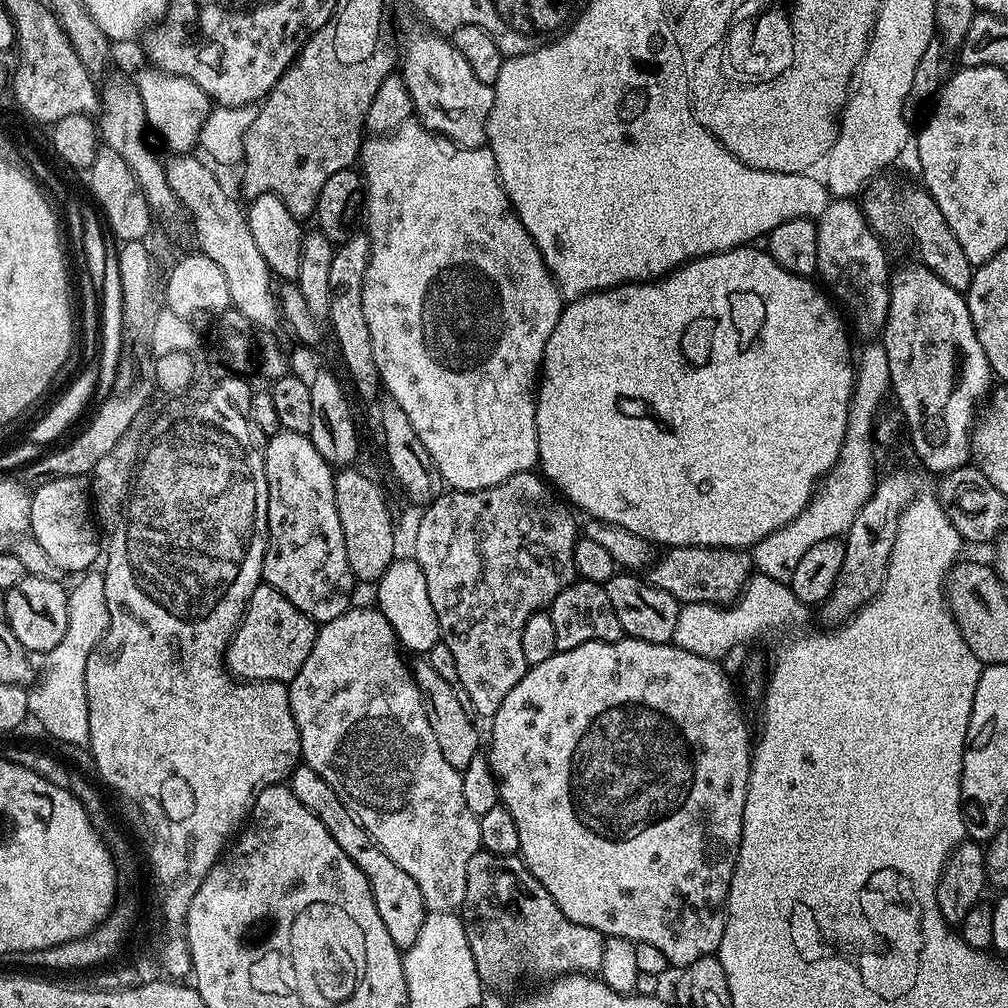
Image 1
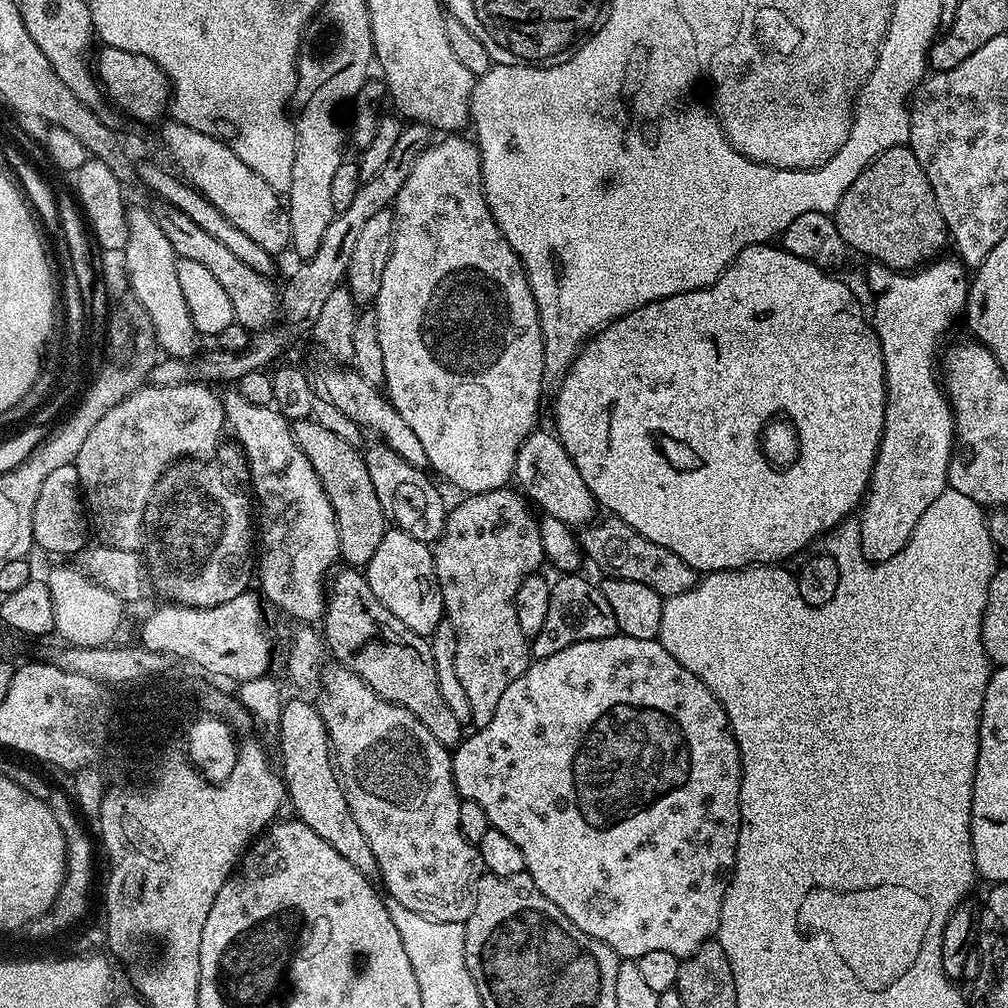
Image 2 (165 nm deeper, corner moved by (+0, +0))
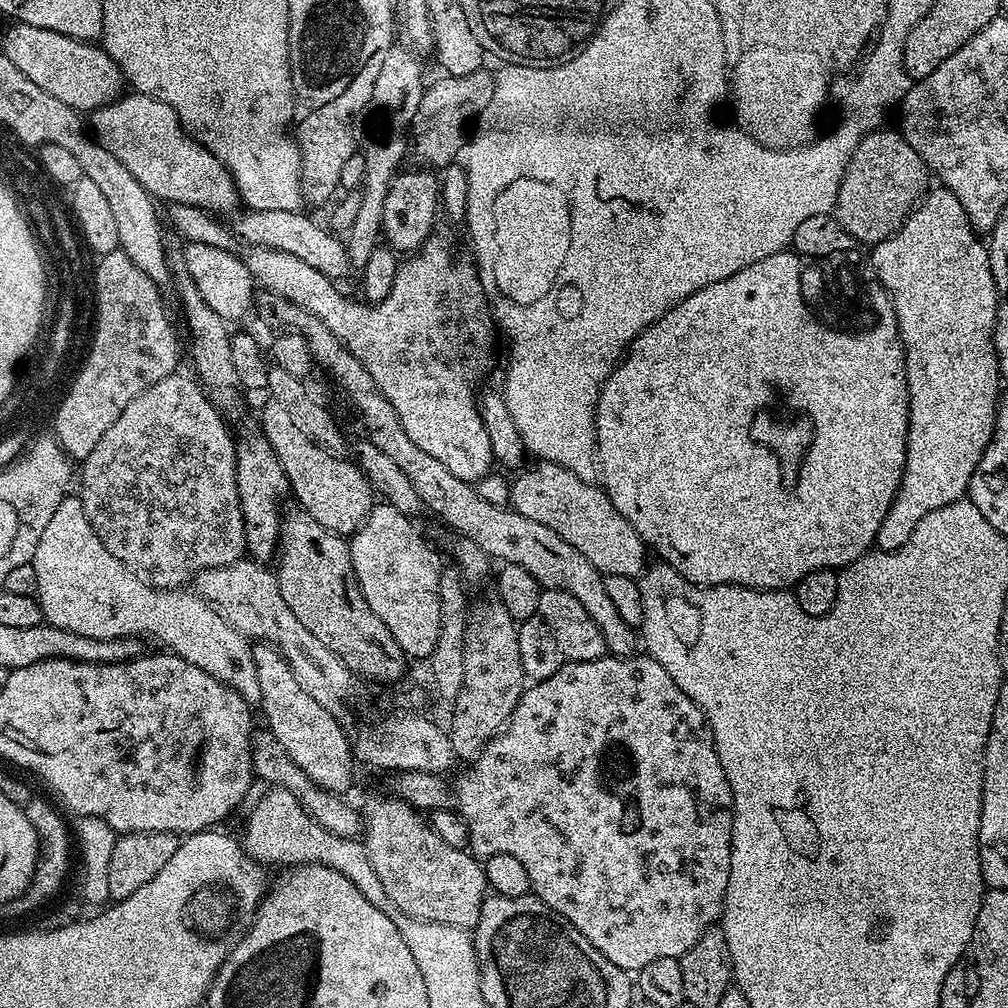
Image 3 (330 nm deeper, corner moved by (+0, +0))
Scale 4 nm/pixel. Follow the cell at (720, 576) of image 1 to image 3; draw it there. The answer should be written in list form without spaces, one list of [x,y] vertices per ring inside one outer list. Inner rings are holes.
[[[547,462],[537,465],[537,468],[525,467],[519,473],[521,476],[511,481],[511,507],[534,522],[542,522],[542,526],[550,526],[558,538],[568,540],[574,550],[586,554],[601,576],[621,576],[631,580],[643,576],[649,563],[649,549],[634,526],[618,514],[603,487],[596,485],[595,488],[588,484],[592,482],[574,474],[569,468]]]

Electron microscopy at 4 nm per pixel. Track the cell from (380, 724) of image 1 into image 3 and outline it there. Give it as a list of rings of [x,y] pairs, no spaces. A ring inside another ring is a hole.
[[[387,795],[374,797],[362,808],[362,839],[370,854],[370,866],[386,886],[386,894],[410,918],[475,929],[486,895],[481,861],[471,851],[442,842],[431,823],[408,801]]]

